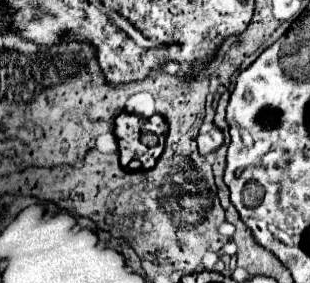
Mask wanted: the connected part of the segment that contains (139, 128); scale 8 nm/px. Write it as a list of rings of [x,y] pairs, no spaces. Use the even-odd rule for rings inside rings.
[[[121,112],[115,118],[115,136],[119,142],[119,156],[121,156],[121,166],[127,168],[131,160],[139,160],[141,168],[153,168],[157,158],[163,152],[165,144],[165,134],[167,134],[167,122],[163,116],[155,114],[151,118],[143,118],[131,112]],[[141,132],[155,132],[159,142],[157,146],[149,148],[141,142]]]

